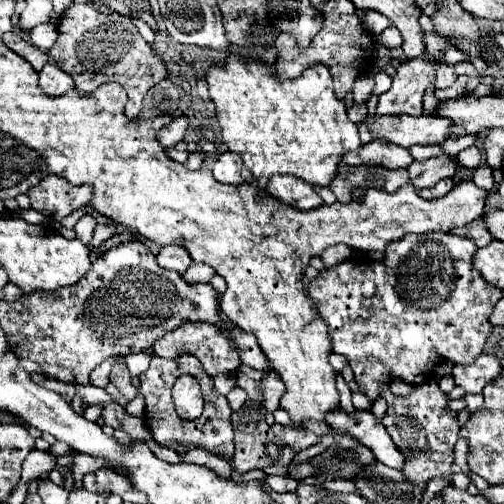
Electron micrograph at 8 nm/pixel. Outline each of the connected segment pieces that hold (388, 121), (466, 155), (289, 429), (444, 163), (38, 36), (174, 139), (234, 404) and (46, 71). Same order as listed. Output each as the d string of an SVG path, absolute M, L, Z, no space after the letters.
M403 115L403 117L373 117L367 121L373 133L373 139L387 139L399 147L411 147L411 145L443 145L451 135L449 129L453 127L453 121L447 117L437 117L437 115Z
M467 147L457 157L459 157L459 163L463 163L463 167L467 169L477 169L483 163L483 153L479 147Z
M292 426L283 427L283 432L281 432L281 439L284 444L291 447L295 453L299 453L308 447L319 442L320 438L314 433L307 431L301 433L297 431Z
M435 157L431 161L413 161L407 171L411 177L411 185L417 189L425 189L433 187L441 179L455 175L455 163L447 161L445 157Z
M51 23L37 25L29 31L29 41L39 49L49 49L55 43L55 37L57 37L57 27Z
M181 115L181 117L175 117L167 127L163 127L159 131L159 143L167 149L167 147L173 147L175 143L179 143L185 133L187 133L187 127L189 127L189 117L187 115Z
M241 387L231 389L231 391L229 391L229 395L227 395L227 401L229 401L229 405L231 405L231 409L233 409L233 411L239 411L239 409L243 407L245 399L247 399L247 393L245 393Z
M47 63L41 71L39 71L39 85L47 95L63 95L69 89L73 89L73 79L61 71L59 67L55 67L53 63Z

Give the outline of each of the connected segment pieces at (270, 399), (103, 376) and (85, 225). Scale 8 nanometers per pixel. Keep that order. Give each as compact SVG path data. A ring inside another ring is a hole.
M275 371L263 373L261 379L261 397L263 397L263 407L273 413L279 409L279 393L283 393L283 381L279 381Z
M115 355L115 357L107 357L101 365L97 365L93 371L91 371L91 383L95 385L95 387L107 387L109 385L109 373L111 373L111 369L115 367L115 365L123 365L125 363L125 357L119 357L119 355Z
M85 215L83 219L77 221L75 225L75 233L77 233L77 239L83 241L85 245L89 245L89 241L93 239L93 231L95 231L95 219L91 215Z

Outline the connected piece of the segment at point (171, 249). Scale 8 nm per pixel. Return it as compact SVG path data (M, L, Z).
M169 245L169 247L161 249L161 253L157 255L157 263L163 269L171 269L171 271L177 271L179 275L183 275L191 265L191 257L183 247Z

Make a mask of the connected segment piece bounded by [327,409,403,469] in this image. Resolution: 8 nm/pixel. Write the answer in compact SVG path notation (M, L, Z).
M341 409L339 413L331 413L331 417L327 417L327 425L347 431L347 435L367 445L375 453L377 461L393 469L403 467L403 455L391 441L385 427L381 423L375 423L375 417L371 415L371 411L355 411L353 415L347 415Z

